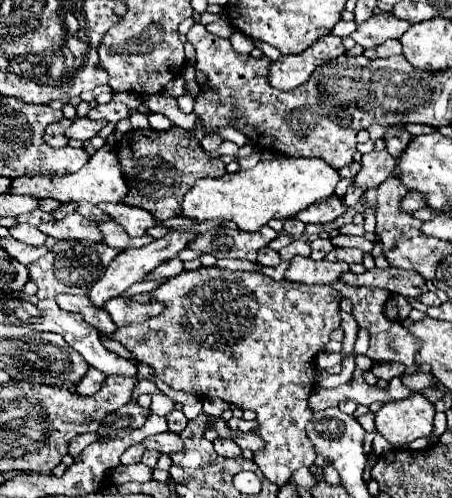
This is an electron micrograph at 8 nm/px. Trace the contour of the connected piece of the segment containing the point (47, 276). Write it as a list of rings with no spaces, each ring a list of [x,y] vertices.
[[[59,240],[45,256],[41,256],[37,262],[29,266],[29,278],[37,284],[39,298],[57,298],[57,294],[79,294],[89,296],[91,286],[105,274],[111,260],[121,250],[111,248],[103,242],[91,244],[91,242],[75,242],[75,240]]]

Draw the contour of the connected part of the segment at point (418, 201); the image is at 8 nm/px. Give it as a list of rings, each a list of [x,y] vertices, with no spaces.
[[[416,192],[408,194],[401,204],[403,211],[409,213],[413,213],[424,206],[425,197],[422,194]]]

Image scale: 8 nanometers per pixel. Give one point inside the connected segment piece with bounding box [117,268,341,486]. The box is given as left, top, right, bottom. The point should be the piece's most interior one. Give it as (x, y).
(240, 336)

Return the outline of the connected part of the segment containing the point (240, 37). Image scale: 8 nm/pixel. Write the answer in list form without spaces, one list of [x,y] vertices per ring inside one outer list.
[[[233,32],[233,34],[231,34],[231,38],[229,38],[229,42],[231,42],[231,46],[233,46],[233,50],[235,50],[235,52],[245,54],[245,56],[249,56],[249,54],[251,54],[251,50],[255,48],[255,46],[253,46],[253,40],[251,40],[251,38],[247,38],[247,36],[245,36],[245,34],[241,34],[241,32]]]

